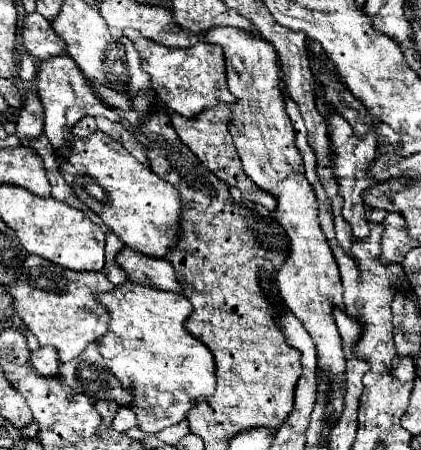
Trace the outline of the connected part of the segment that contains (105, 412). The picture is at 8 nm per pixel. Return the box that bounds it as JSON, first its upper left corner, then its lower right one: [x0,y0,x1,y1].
[97,400,119,430]

